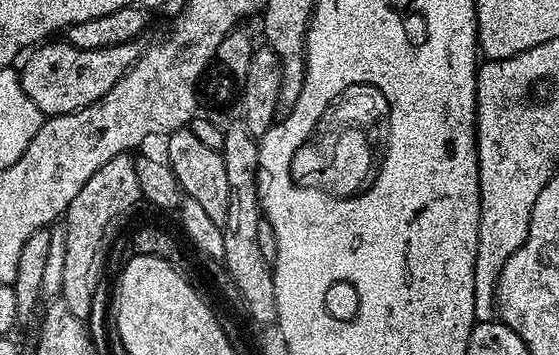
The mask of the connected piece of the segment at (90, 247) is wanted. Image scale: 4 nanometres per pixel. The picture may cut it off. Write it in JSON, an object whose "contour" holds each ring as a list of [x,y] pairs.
{"contour":[[[123,154],[104,162],[84,187],[80,194],[72,198],[66,208],[64,227],[66,229],[66,253],[64,254],[64,286],[61,300],[68,310],[84,322],[89,321],[94,308],[94,295],[102,280],[101,260],[106,256],[106,231],[117,216],[122,216],[134,203],[142,200],[140,182],[136,180],[136,166],[129,155]]]}

